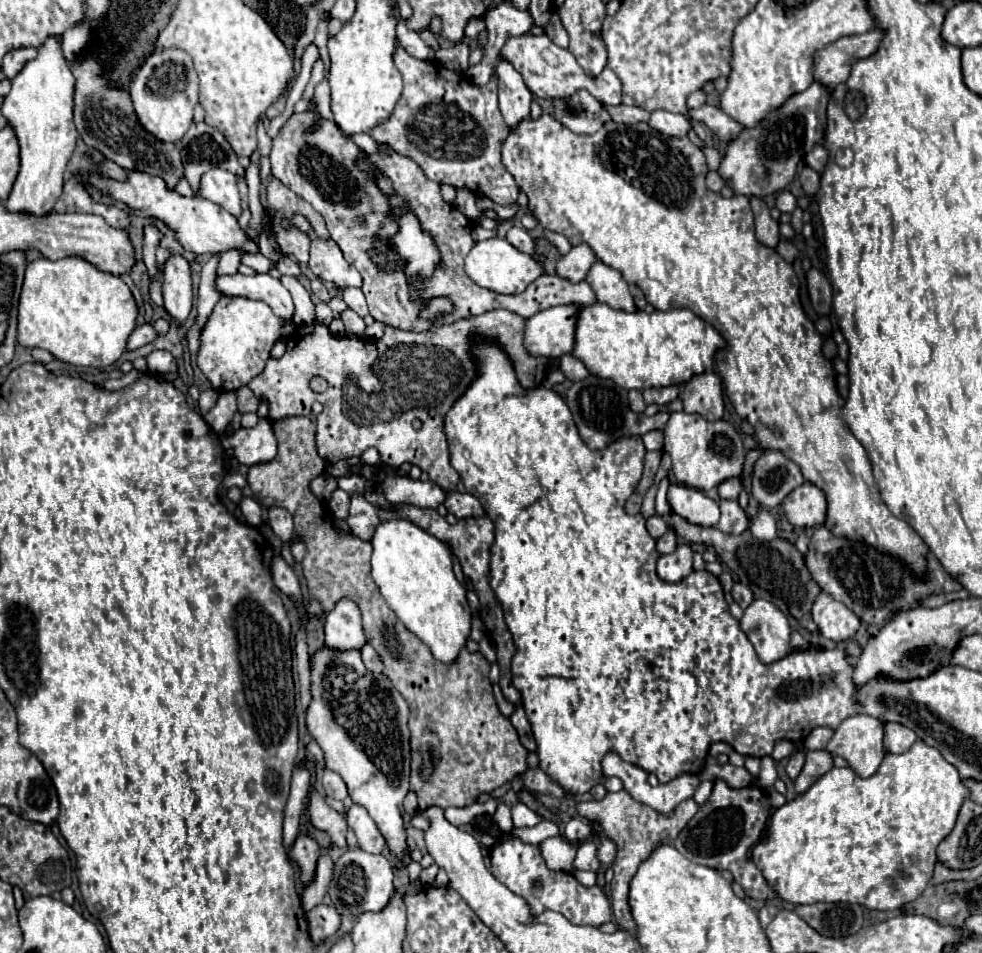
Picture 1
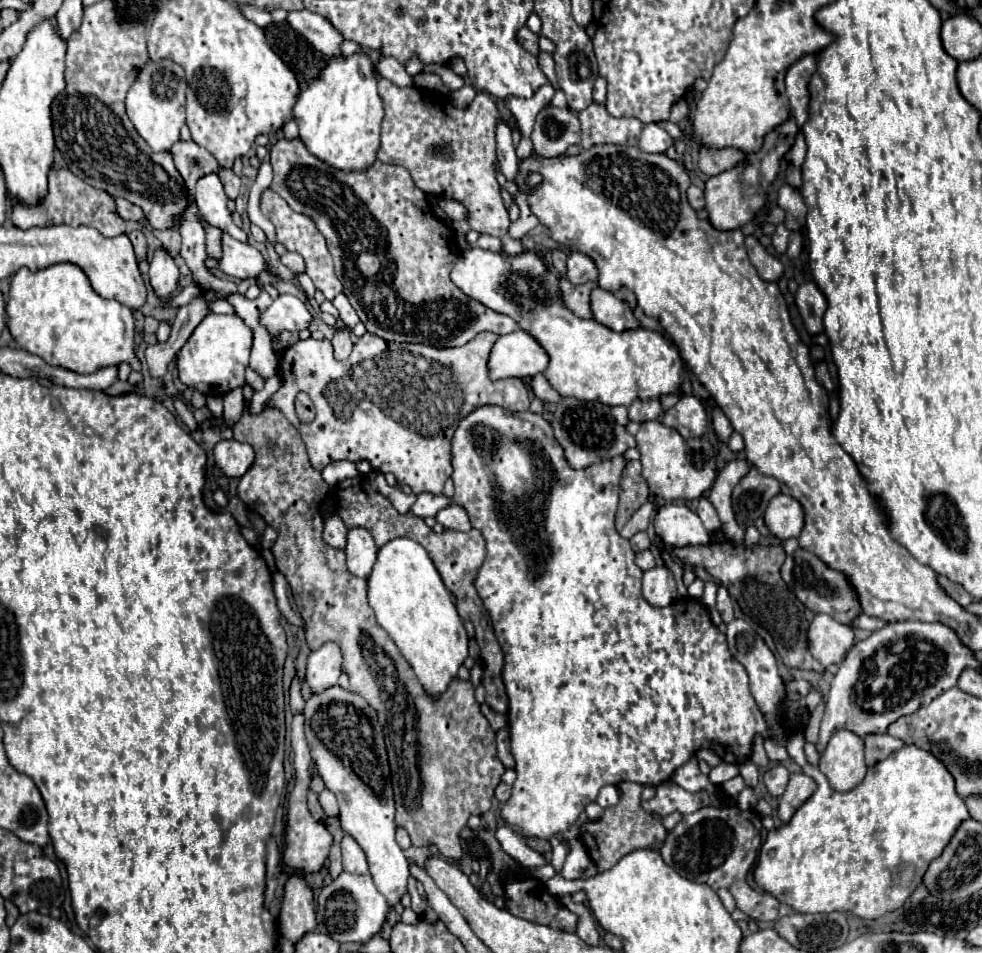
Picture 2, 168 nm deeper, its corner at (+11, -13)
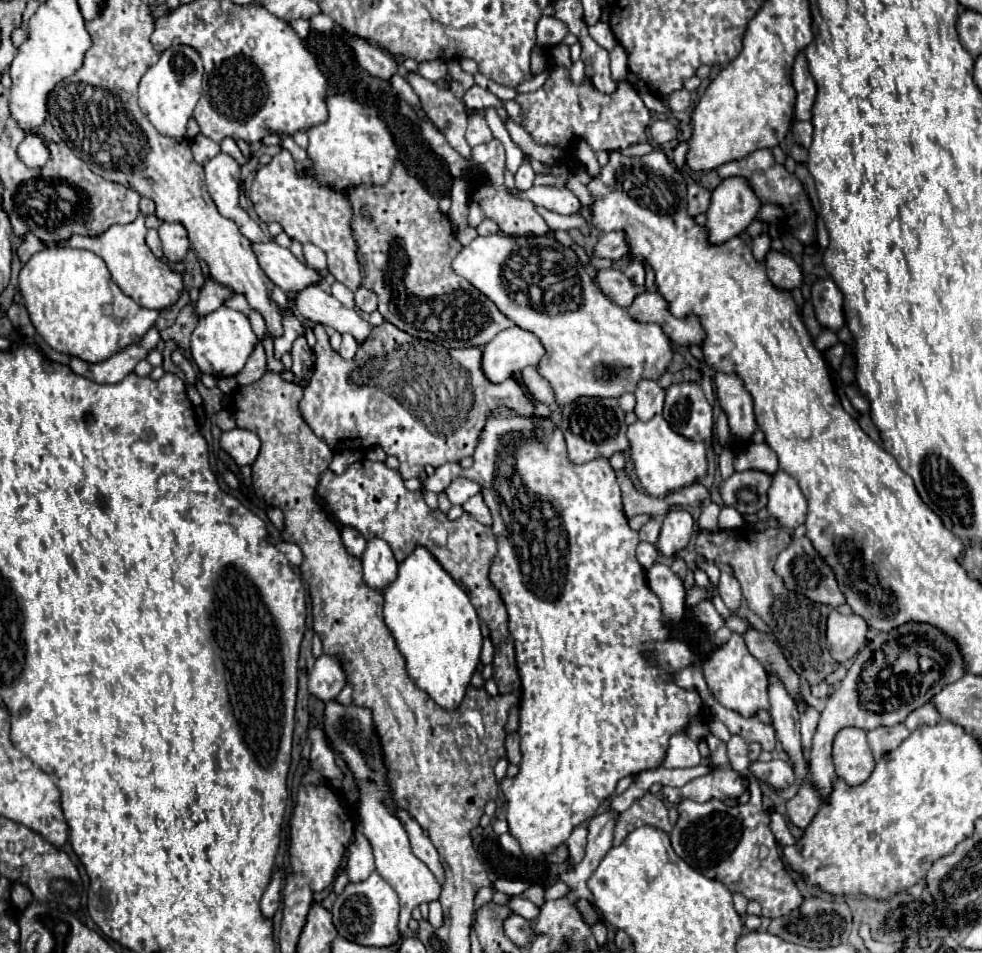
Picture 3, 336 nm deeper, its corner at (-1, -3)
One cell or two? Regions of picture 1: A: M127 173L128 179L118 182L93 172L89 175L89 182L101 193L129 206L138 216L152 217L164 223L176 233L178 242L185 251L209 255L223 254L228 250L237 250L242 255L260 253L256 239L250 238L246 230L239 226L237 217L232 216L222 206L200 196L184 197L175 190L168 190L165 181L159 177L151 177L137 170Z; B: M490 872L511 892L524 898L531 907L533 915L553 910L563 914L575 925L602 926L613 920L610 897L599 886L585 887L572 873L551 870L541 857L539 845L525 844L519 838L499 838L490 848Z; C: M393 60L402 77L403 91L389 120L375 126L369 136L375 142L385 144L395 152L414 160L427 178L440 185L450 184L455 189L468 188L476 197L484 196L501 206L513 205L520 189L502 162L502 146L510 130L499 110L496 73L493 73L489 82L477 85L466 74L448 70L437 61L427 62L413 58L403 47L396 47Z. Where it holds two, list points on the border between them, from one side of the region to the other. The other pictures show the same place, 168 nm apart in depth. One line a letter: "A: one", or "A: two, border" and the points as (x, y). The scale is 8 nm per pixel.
A: one
B: one
C: one

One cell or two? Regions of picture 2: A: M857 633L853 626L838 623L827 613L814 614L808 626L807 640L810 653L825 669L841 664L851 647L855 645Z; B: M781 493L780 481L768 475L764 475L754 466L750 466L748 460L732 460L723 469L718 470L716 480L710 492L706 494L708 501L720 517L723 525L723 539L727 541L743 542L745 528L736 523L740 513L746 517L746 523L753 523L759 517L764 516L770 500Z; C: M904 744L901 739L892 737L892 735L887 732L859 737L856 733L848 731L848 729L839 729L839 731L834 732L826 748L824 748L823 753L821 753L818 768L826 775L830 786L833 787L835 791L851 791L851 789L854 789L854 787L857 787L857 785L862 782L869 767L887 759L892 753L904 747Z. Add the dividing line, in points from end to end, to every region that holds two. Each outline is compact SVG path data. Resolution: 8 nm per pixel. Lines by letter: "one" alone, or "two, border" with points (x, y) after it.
A: one
B: two, border (751, 466), (733, 487), (731, 493), (732, 510), (737, 515)
C: two, border (863, 737), (864, 759), (867, 768)

